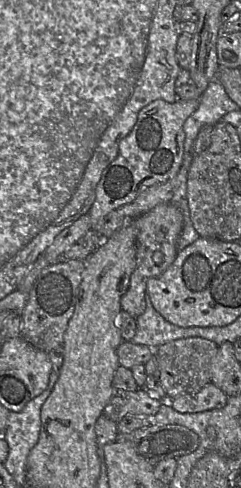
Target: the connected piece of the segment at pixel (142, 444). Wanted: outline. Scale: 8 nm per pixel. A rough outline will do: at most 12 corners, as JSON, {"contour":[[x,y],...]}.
{"contour":[[150,424],[115,441],[130,442],[153,467],[199,446],[178,424]]}

